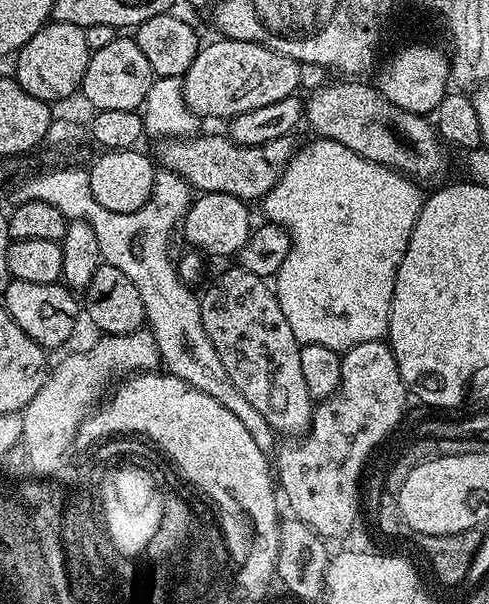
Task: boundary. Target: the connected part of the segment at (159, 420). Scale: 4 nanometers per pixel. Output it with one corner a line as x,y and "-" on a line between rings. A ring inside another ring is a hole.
159,374
136,375
113,394
110,401
115,408
111,409
106,425
150,432
179,460
187,476
203,485
216,500
239,500
239,504
255,516
259,536
263,536
263,540
255,540
255,552
249,555
249,564
255,568
261,560
264,563
271,561
275,551
272,503
277,498
277,484
273,479
272,465
271,468
267,465
268,453
262,452
241,422
209,394
178,380
176,376
155,375

